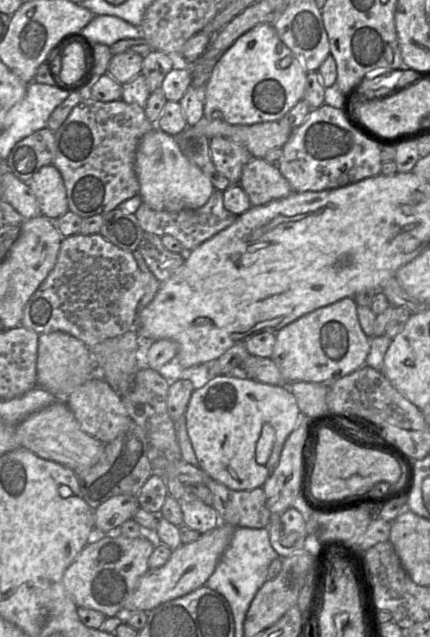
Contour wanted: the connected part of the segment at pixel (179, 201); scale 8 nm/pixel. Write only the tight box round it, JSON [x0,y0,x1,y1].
[135,127,215,211]

